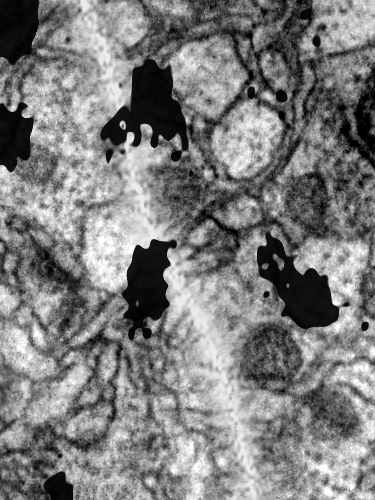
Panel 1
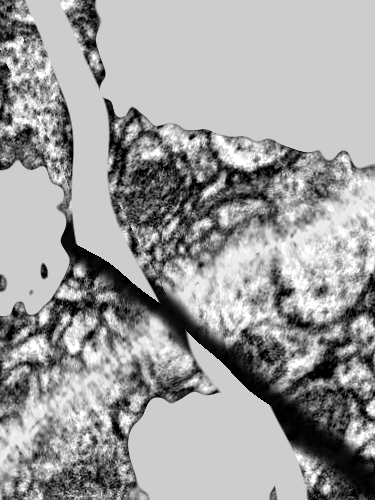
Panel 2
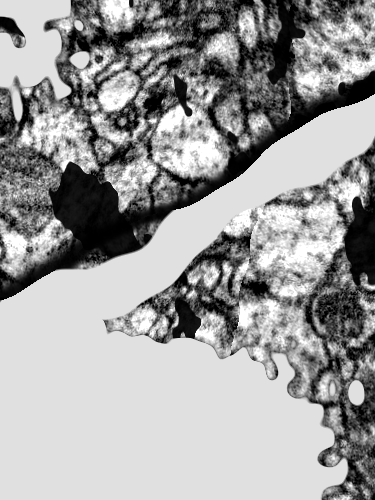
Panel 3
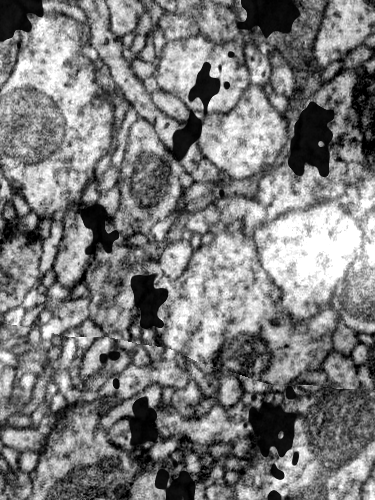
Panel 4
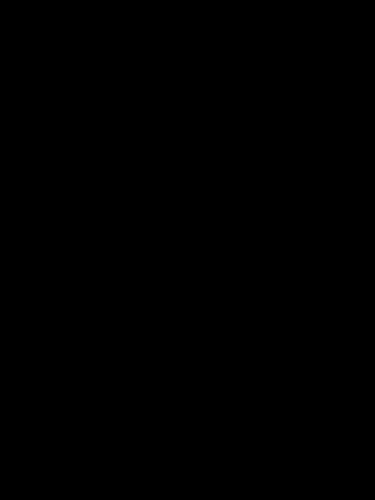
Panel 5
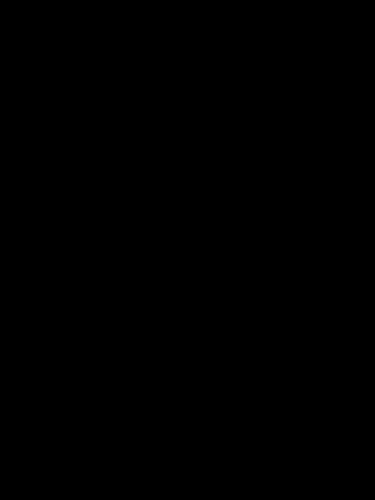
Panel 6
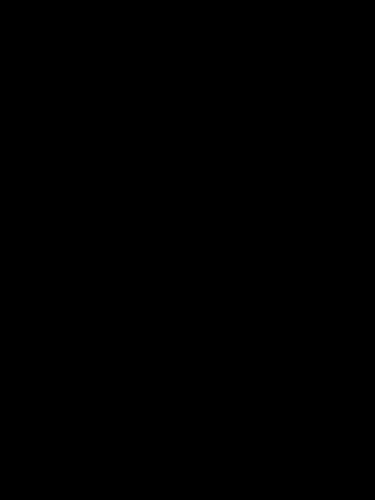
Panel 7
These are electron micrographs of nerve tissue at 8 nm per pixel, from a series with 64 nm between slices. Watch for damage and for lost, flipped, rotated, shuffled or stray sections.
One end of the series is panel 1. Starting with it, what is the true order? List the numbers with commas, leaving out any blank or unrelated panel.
1, 2, 4, 3

